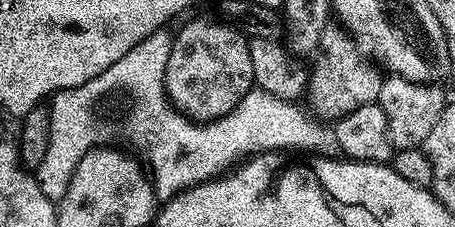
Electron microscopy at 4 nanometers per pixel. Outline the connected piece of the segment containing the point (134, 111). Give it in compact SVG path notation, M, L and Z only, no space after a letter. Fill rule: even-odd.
M165 31L152 33L147 39L143 39L143 43L131 47L131 51L127 51L127 55L123 55L123 59L119 59L119 63L111 63L111 67L107 67L107 71L103 71L103 75L95 75L95 79L74 89L58 89L53 94L48 102L51 115L51 139L47 139L47 155L43 155L43 163L39 163L39 167L35 171L40 190L43 191L43 195L47 196L47 199L59 203L63 199L63 195L71 183L71 175L75 175L75 167L81 162L83 155L87 155L92 149L116 142L113 141L116 137L130 141L138 149L136 152L147 162L153 191L157 194L158 202L161 203L177 197L191 187L202 185L204 181L212 181L222 176L234 164L232 161L236 157L245 159L250 155L286 151L285 149L302 149L305 155L330 159L342 156L339 139L335 139L332 128L328 124L314 119L304 108L301 110L300 104L284 101L256 87L250 89L248 95L218 121L196 123L182 117L173 109L165 96L167 59L171 55L173 46L173 37L167 34L168 32Z

